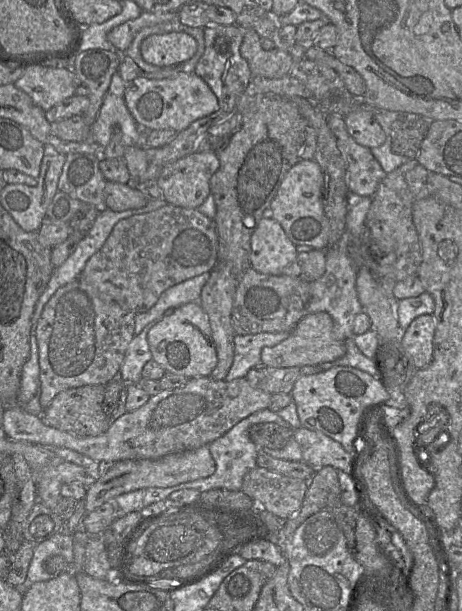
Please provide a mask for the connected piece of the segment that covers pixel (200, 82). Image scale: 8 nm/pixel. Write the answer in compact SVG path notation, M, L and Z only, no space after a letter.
M186 72L163 79L135 78L126 82L124 99L137 124L152 130L173 129L180 132L197 119L219 109L218 98L210 86L197 74Z

